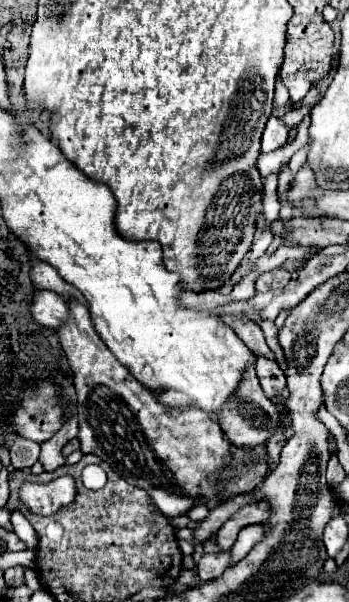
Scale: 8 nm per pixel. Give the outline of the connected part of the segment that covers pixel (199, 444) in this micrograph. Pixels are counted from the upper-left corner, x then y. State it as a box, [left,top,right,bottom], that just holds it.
[58,299,230,517]

